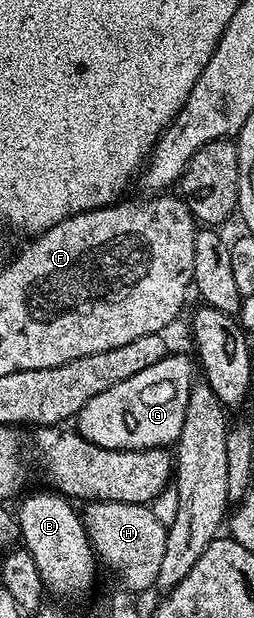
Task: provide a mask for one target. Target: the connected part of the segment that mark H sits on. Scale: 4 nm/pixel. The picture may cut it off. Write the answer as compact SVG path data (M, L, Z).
M89 501L83 507L83 522L89 535L89 544L102 564L105 563L117 574L117 579L126 587L124 590L145 591L156 588L163 552L167 549L167 529L159 517L155 517L152 506L143 503L98 503Z

